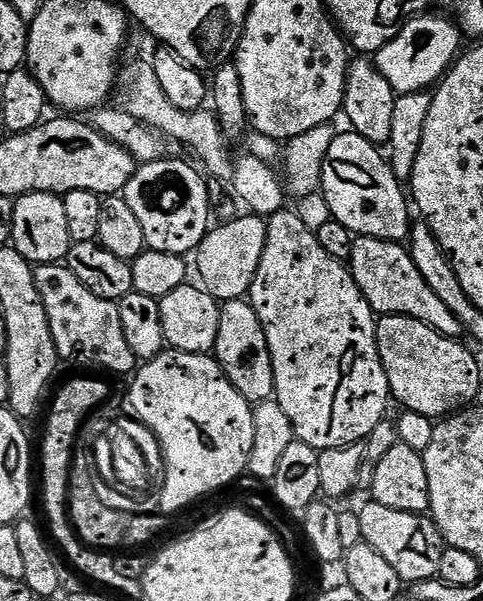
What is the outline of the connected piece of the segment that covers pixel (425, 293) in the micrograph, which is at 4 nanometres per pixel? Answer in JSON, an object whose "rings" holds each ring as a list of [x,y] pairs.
{"rings":[[[357,237],[353,242],[351,272],[359,291],[363,291],[374,314],[409,316],[429,324],[444,336],[456,339],[462,336],[461,324],[435,296],[435,291],[431,291],[431,287],[423,283],[423,275],[419,275],[404,244],[396,241],[380,241],[374,237]]]}

